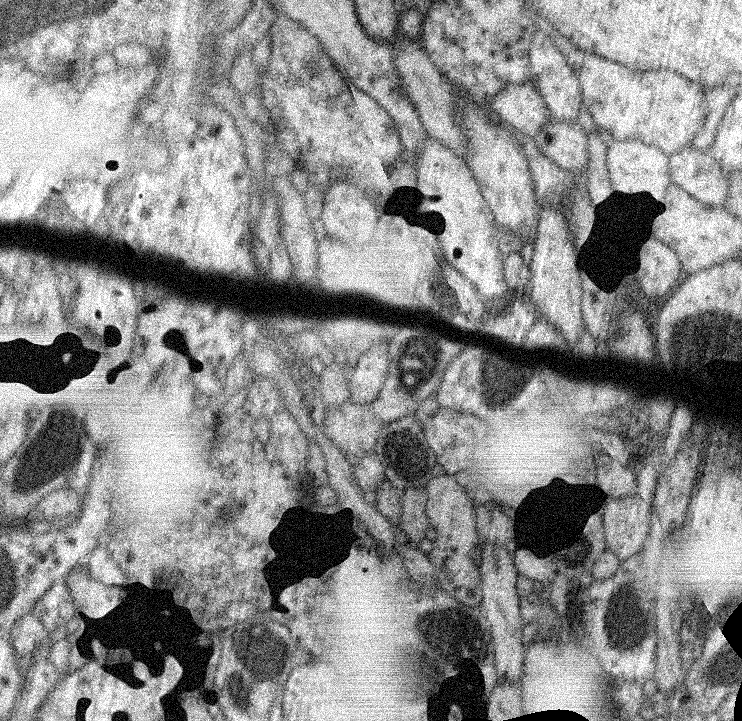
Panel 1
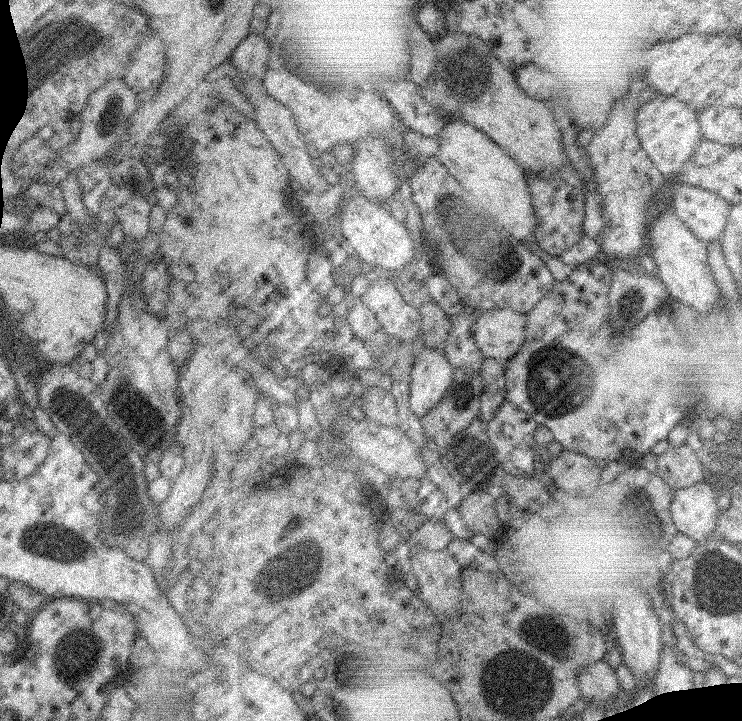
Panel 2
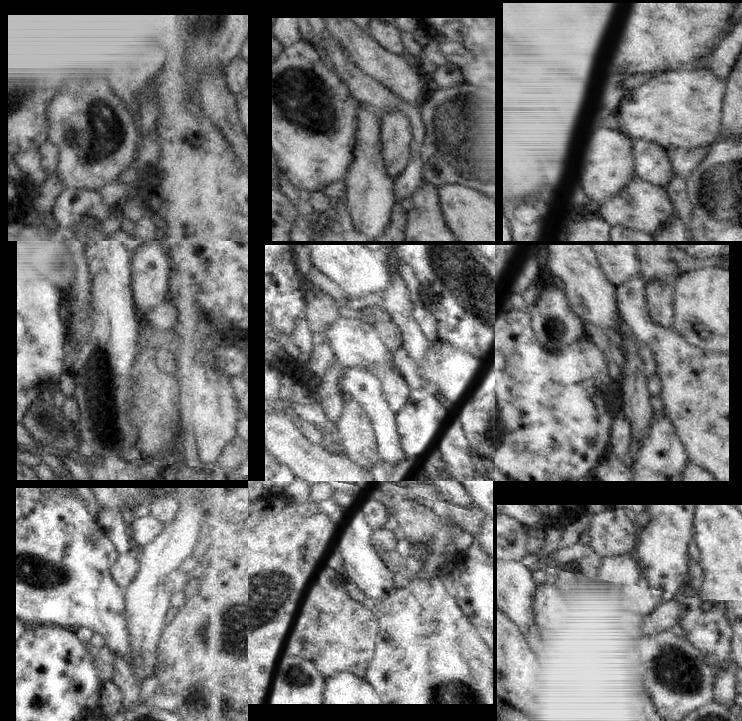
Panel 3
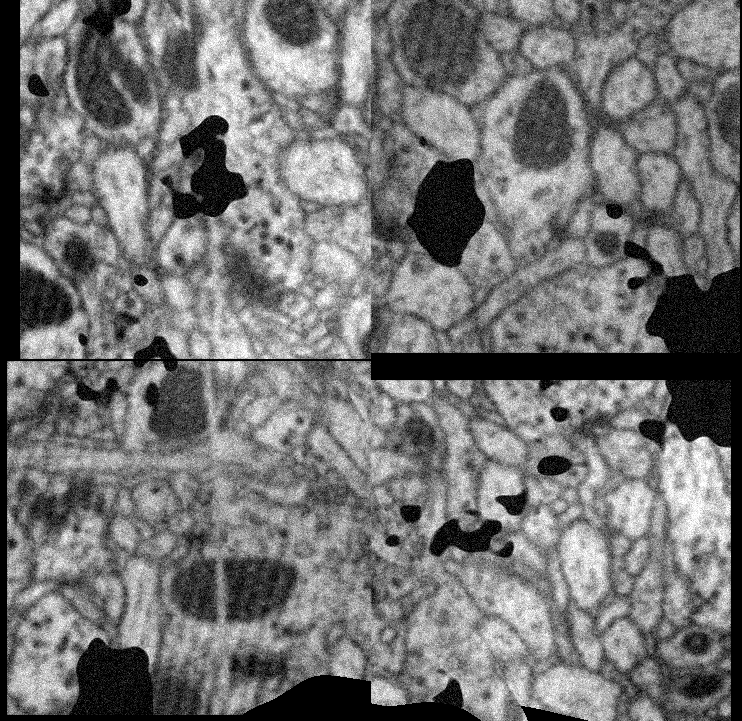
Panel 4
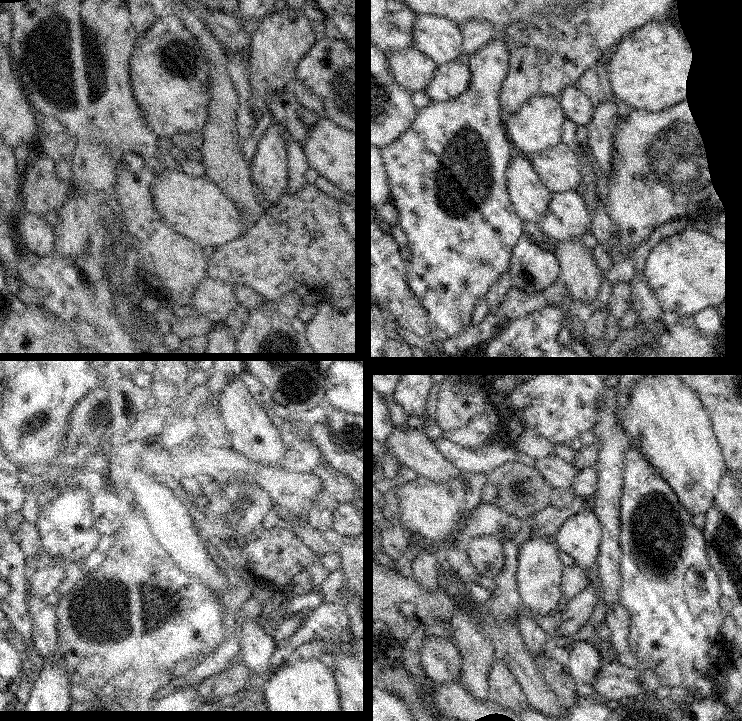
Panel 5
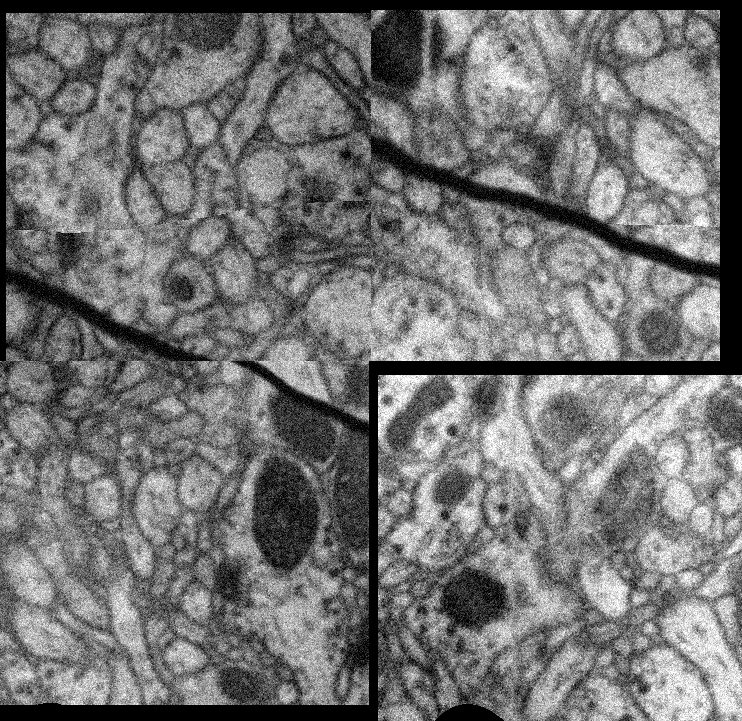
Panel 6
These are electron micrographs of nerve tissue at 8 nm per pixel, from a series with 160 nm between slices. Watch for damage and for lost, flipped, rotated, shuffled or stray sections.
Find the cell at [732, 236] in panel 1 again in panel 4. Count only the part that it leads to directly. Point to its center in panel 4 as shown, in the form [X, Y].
[654, 128]

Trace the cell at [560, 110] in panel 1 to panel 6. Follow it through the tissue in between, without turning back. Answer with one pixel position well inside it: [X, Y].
[69, 44]

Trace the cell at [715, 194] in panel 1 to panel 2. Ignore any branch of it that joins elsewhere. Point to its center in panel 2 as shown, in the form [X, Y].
[727, 126]

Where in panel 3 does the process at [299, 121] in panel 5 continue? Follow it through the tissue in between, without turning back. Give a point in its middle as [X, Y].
[482, 316]

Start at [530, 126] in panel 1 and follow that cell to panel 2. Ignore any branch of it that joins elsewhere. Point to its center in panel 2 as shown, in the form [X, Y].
[543, 83]

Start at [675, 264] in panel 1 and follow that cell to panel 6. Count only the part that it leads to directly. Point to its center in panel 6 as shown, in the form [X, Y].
[204, 243]

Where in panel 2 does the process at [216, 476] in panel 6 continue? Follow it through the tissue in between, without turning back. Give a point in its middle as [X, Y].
[695, 510]

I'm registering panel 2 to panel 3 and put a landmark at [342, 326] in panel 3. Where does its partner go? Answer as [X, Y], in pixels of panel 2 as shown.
[359, 286]

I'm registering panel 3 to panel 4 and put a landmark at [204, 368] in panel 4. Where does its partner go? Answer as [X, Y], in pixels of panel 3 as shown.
[186, 394]

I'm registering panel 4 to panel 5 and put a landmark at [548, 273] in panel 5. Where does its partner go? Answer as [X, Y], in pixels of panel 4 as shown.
[626, 229]

